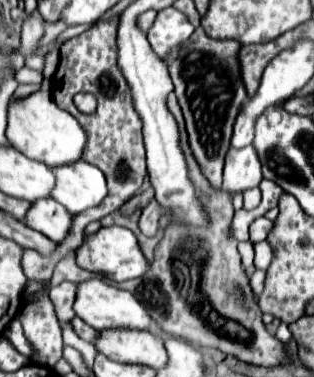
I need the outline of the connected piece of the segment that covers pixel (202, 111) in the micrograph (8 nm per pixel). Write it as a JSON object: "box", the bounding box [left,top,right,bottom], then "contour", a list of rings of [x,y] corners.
{"box":[163,26,247,188],"contour":[[[199,26],[195,34],[183,46],[175,46],[163,62],[169,68],[179,106],[185,116],[191,152],[201,168],[201,174],[213,188],[221,188],[223,160],[229,150],[233,122],[239,114],[243,100],[247,98],[243,80],[239,78],[239,54],[241,44],[235,40],[213,40]]]}

